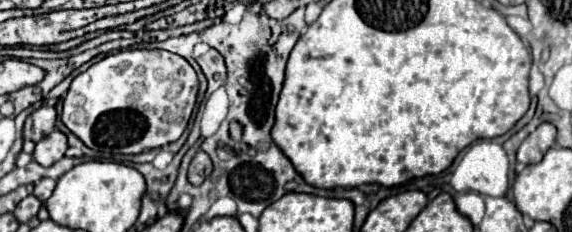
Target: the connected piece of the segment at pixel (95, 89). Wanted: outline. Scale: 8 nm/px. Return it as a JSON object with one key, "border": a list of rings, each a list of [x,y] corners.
{"border":[[[117,51],[79,73],[63,99],[61,121],[93,151],[139,155],[175,143],[193,113],[199,81],[193,67],[169,51]]]}

